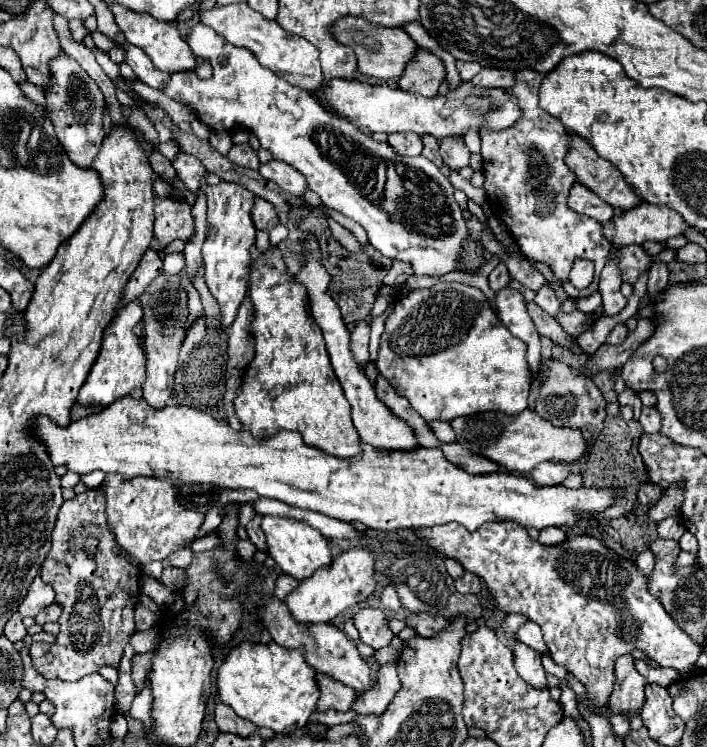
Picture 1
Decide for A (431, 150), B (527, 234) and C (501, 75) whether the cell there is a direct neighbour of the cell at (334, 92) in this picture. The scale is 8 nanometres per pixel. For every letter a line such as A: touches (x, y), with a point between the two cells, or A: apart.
A: touches (431, 135)
B: touches (511, 124)
C: touches (487, 87)

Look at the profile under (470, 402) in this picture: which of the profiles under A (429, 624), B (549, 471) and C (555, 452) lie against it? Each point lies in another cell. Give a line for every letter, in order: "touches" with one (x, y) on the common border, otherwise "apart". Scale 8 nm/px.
A: apart
B: apart
C: touches (488, 411)

